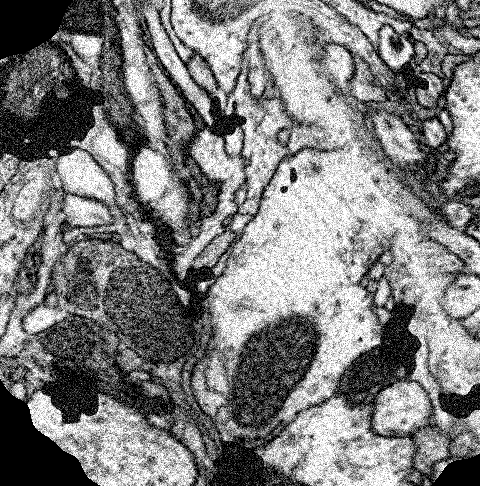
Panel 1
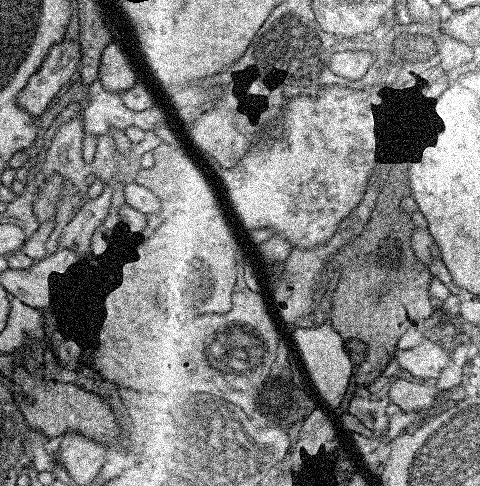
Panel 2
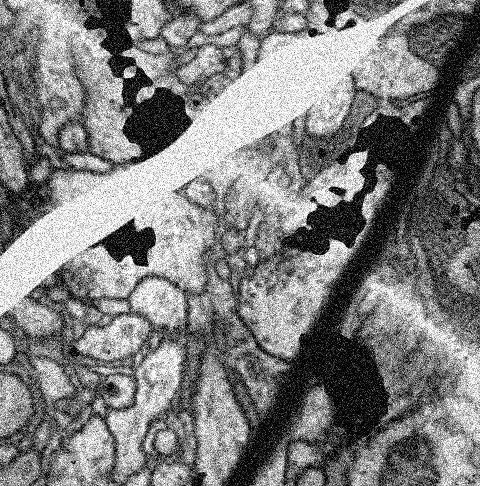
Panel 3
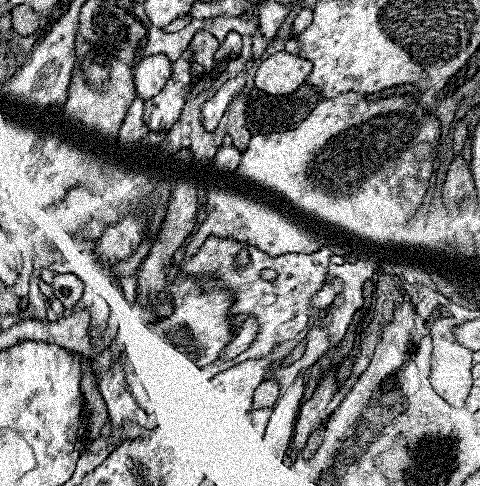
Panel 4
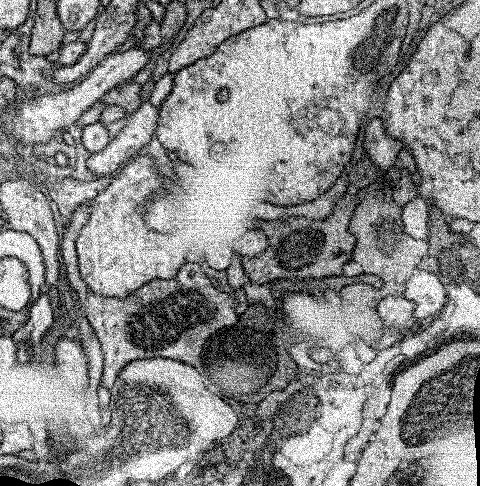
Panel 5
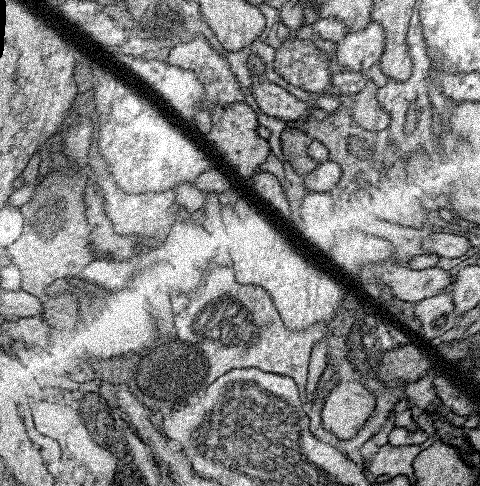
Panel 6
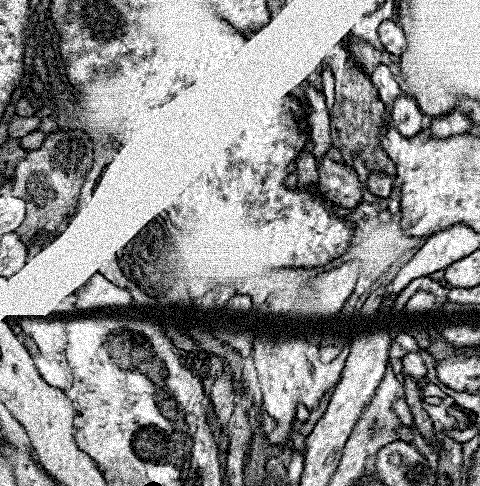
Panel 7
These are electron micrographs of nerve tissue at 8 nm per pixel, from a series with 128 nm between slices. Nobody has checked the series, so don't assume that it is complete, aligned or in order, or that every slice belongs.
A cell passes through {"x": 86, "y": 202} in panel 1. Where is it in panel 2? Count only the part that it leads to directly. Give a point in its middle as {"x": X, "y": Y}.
{"x": 426, "y": 360}

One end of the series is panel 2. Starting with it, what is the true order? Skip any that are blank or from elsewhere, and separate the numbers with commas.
2, 6, 5, 7, 3, 4, 1

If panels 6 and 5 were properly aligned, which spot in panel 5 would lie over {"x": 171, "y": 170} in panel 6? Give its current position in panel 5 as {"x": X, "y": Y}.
{"x": 279, "y": 178}

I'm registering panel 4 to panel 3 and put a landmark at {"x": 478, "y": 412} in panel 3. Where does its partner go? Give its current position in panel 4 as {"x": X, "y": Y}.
{"x": 460, "y": 352}

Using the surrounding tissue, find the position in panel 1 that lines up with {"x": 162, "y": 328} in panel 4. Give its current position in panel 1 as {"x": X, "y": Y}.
{"x": 311, "y": 38}

